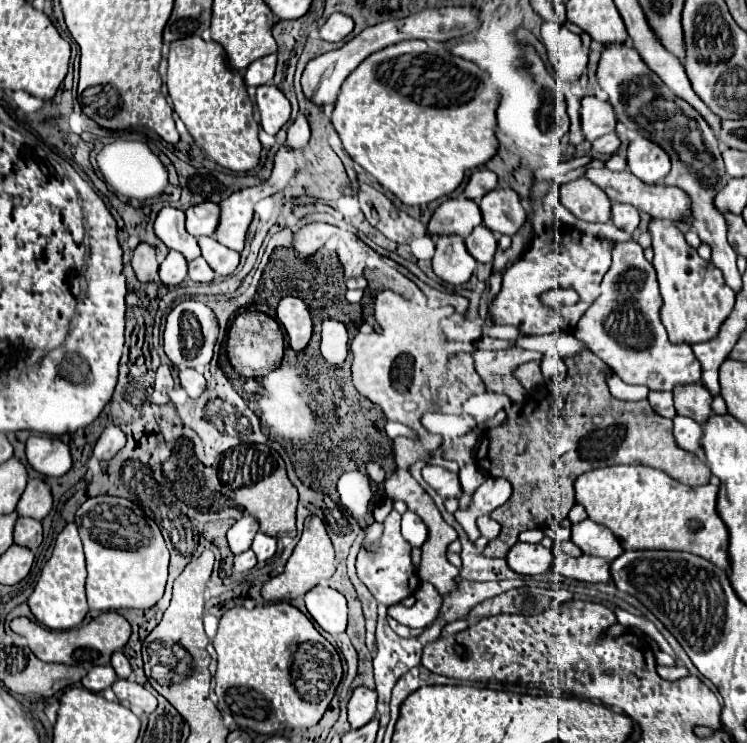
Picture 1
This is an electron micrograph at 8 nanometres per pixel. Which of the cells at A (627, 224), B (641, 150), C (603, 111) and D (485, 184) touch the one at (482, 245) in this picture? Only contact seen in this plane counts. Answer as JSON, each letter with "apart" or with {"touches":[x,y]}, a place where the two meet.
{"A":"apart","B":"apart","C":"apart","D":"apart"}

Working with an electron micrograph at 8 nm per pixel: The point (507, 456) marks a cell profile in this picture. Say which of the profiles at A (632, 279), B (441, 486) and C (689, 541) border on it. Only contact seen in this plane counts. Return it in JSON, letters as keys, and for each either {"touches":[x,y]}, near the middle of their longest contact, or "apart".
{"A":{"touches":[600,359]},"B":"apart","C":{"touches":[636,464]}}

